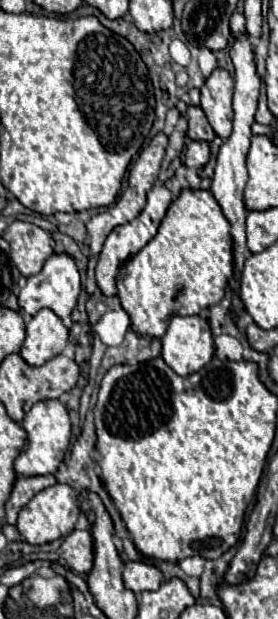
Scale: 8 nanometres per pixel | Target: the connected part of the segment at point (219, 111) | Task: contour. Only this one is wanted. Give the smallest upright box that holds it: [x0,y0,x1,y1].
[200,68,234,140]

